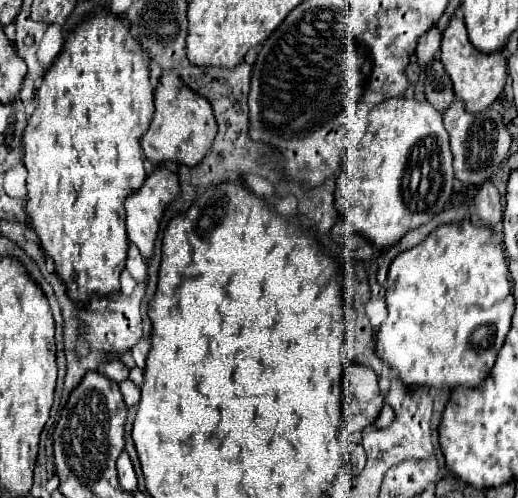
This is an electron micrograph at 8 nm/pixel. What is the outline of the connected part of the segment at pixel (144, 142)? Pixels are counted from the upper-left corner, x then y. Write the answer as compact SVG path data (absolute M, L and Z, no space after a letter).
M165 70L159 78L159 84L155 88L155 114L147 128L147 132L141 136L141 148L145 156L153 164L161 162L177 162L195 166L203 160L207 150L211 148L211 142L217 134L217 122L213 118L213 108L205 98L193 94L181 78L177 78L175 70Z

